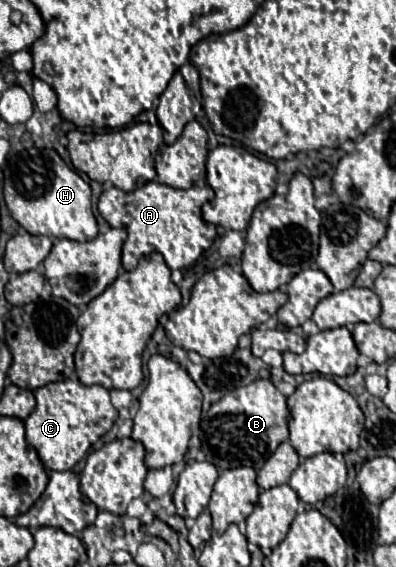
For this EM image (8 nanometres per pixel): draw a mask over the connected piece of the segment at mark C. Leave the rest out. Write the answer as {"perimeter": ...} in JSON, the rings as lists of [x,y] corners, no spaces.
{"perimeter":[[[65,379],[65,381],[57,381],[57,383],[49,383],[45,387],[39,387],[39,389],[35,389],[35,399],[37,399],[37,407],[25,419],[27,443],[37,449],[39,459],[51,471],[73,469],[87,455],[91,445],[95,441],[99,441],[113,427],[113,423],[117,419],[117,409],[111,405],[109,391],[105,387],[101,387],[101,385],[87,387],[79,379]]]}

